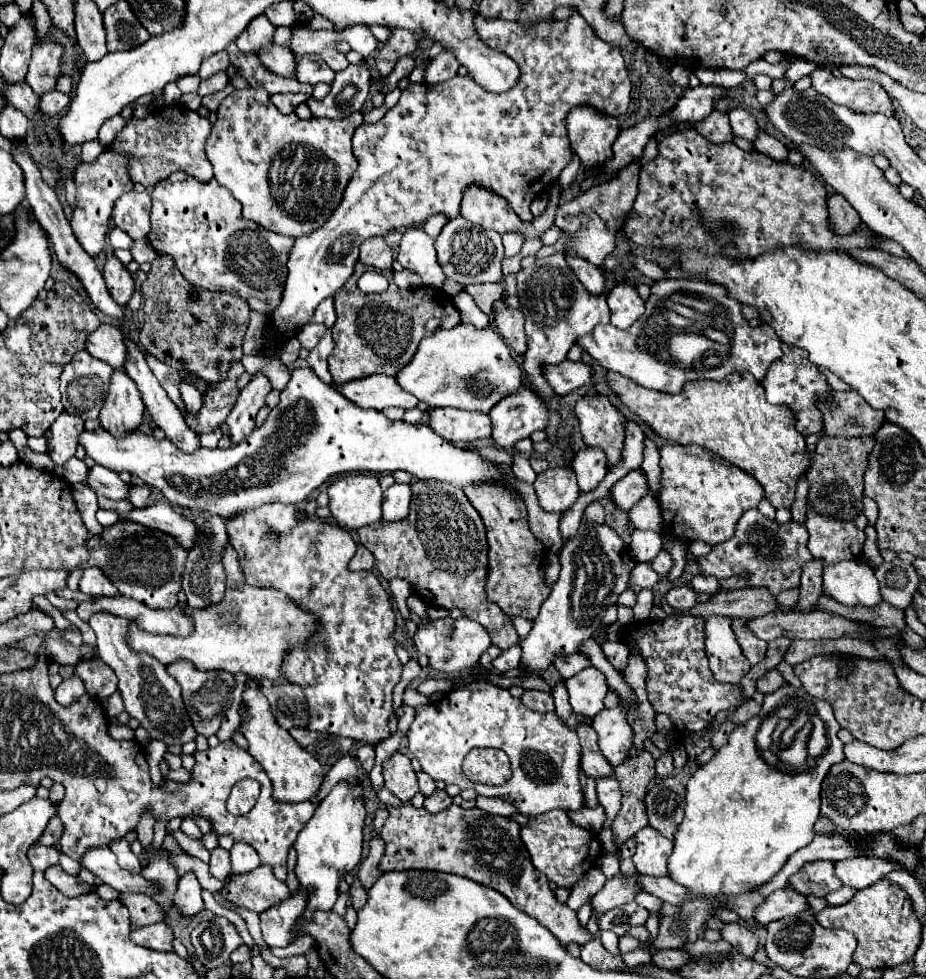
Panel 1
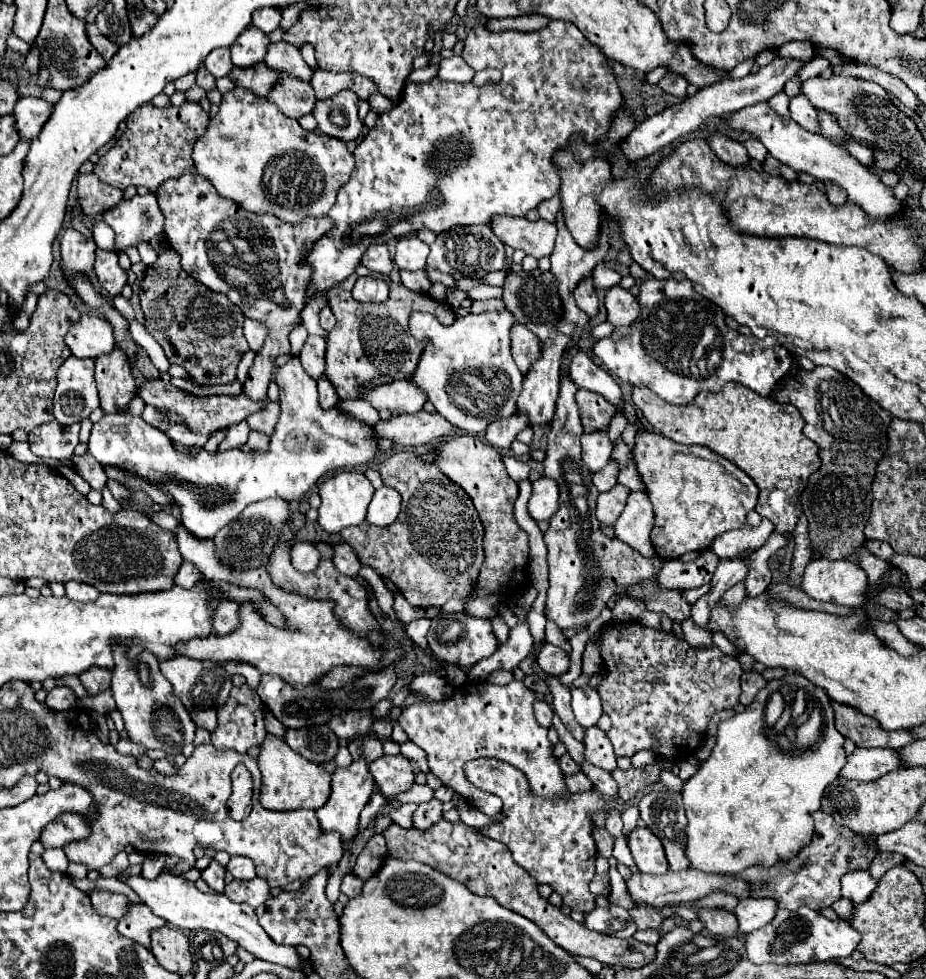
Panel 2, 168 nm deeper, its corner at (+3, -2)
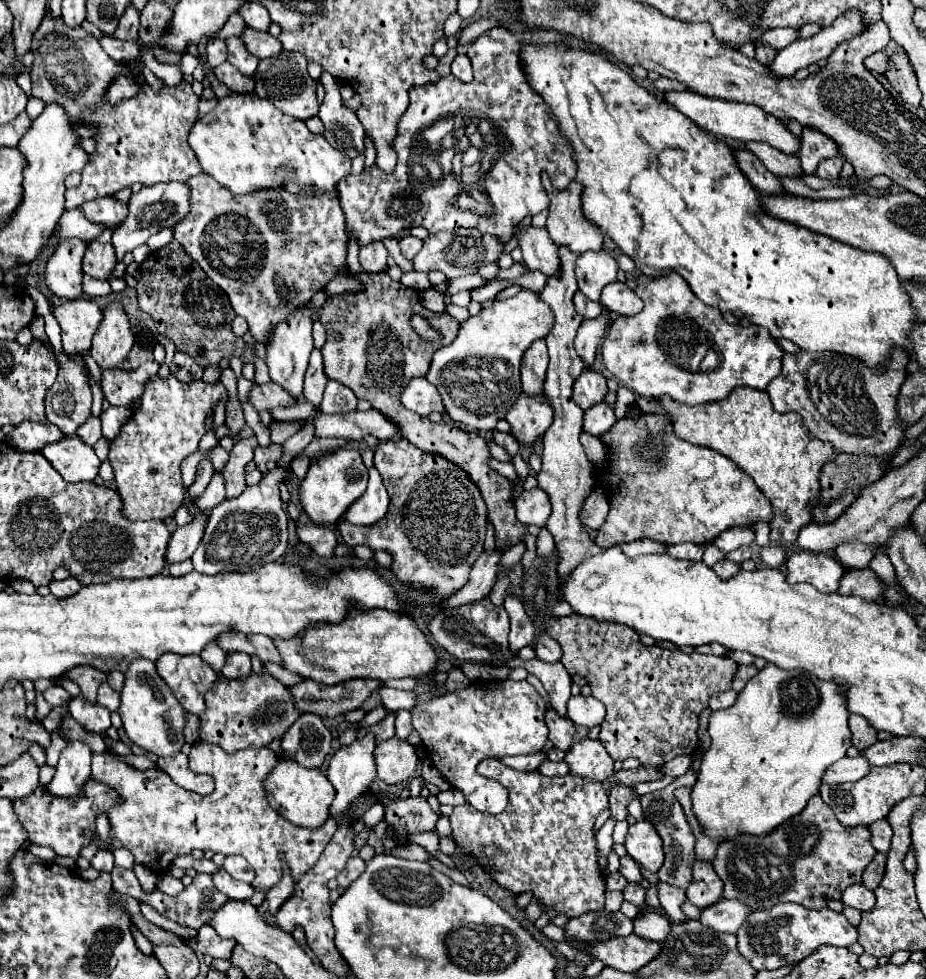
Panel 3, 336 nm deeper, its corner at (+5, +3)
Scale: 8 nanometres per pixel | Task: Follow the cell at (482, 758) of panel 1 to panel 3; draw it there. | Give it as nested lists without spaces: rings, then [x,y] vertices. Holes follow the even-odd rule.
[[[494,758],[482,760],[478,766],[478,774],[494,778],[502,786],[506,786],[510,792],[510,800],[506,810],[498,816],[480,814],[480,810],[472,810],[472,806],[456,806],[450,816],[450,824],[452,838],[458,848],[464,854],[472,856],[500,888],[516,896],[532,892],[544,910],[554,910],[558,914],[566,914],[568,918],[604,910],[606,880],[596,858],[596,838],[592,832],[596,816],[604,808],[608,808],[608,794],[604,786],[598,782],[584,780],[580,776],[548,778],[540,772],[514,770]]]

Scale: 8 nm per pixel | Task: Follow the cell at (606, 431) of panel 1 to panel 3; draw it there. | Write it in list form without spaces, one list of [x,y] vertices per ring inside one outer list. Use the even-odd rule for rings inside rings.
[[[586,368],[578,380],[574,382],[574,402],[586,410],[590,408],[592,404],[598,404],[604,400],[604,394],[608,392],[606,388],[606,378],[596,372],[596,370],[590,370]]]

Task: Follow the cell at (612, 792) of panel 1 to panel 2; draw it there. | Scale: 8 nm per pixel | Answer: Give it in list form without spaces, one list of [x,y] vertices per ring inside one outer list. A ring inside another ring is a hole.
[[[584,773],[568,775],[568,777],[566,777],[566,787],[568,787],[572,793],[578,793],[578,791],[590,791],[590,789],[594,789],[592,781],[590,781]]]

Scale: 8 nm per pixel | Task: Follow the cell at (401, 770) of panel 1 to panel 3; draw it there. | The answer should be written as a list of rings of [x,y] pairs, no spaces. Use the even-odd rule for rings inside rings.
[[[390,738],[376,746],[376,764],[378,764],[378,778],[386,784],[400,784],[412,778],[418,754],[416,748],[408,740]]]

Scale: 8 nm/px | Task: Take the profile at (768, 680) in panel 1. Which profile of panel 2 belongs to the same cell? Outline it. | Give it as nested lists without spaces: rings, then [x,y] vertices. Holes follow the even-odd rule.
[[[756,671],[744,673],[744,675],[742,675],[742,695],[740,695],[740,703],[750,705],[752,699],[756,697],[756,693],[758,693],[762,687],[766,687],[766,683],[768,683],[768,681],[766,681],[760,673],[756,673]]]

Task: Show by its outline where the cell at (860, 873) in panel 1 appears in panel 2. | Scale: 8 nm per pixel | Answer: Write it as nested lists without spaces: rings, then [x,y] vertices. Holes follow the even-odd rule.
[[[868,869],[848,871],[842,877],[842,897],[848,897],[852,903],[862,903],[874,891],[876,879],[870,875]]]

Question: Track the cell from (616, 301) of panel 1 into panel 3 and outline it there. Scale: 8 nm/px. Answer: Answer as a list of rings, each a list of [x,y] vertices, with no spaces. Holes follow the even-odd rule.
[[[612,282],[602,290],[602,300],[606,308],[610,308],[616,314],[622,316],[634,316],[642,310],[642,300],[624,284],[624,282]]]

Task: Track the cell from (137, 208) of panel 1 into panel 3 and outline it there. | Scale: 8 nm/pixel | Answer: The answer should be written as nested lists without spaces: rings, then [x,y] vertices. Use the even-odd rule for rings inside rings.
[[[182,182],[156,184],[156,186],[148,186],[148,188],[142,188],[140,192],[132,194],[132,198],[128,202],[128,208],[130,208],[128,218],[114,230],[114,236],[112,236],[117,262],[124,258],[126,252],[134,250],[140,244],[146,244],[146,240],[152,234],[156,234],[164,228],[174,228],[188,214],[188,206],[190,206],[188,198],[190,198],[188,184],[182,184]]]

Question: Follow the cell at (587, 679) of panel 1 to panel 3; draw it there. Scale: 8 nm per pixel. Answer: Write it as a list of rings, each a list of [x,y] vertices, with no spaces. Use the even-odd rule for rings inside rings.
[[[572,696],[568,702],[568,718],[584,728],[600,726],[604,722],[606,708],[594,696]]]

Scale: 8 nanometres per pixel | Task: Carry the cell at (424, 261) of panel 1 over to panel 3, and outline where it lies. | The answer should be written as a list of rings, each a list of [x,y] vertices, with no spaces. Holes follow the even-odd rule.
[[[410,234],[400,238],[400,250],[408,260],[412,260],[416,256],[416,252],[420,252],[420,248],[422,248],[422,240],[418,240],[418,238],[410,236]]]

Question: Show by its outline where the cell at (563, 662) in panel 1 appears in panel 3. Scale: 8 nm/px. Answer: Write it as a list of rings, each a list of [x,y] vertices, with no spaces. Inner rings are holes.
[[[546,632],[536,638],[534,650],[536,650],[536,658],[540,658],[544,662],[558,662],[560,656],[562,656],[560,644],[556,640],[552,640]]]

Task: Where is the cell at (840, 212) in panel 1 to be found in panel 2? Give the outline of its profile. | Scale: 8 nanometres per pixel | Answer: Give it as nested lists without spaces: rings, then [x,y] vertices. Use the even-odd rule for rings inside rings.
[[[826,183],[826,197],[828,197],[828,201],[832,205],[844,205],[846,203],[846,191],[842,191],[836,185],[828,185]]]

